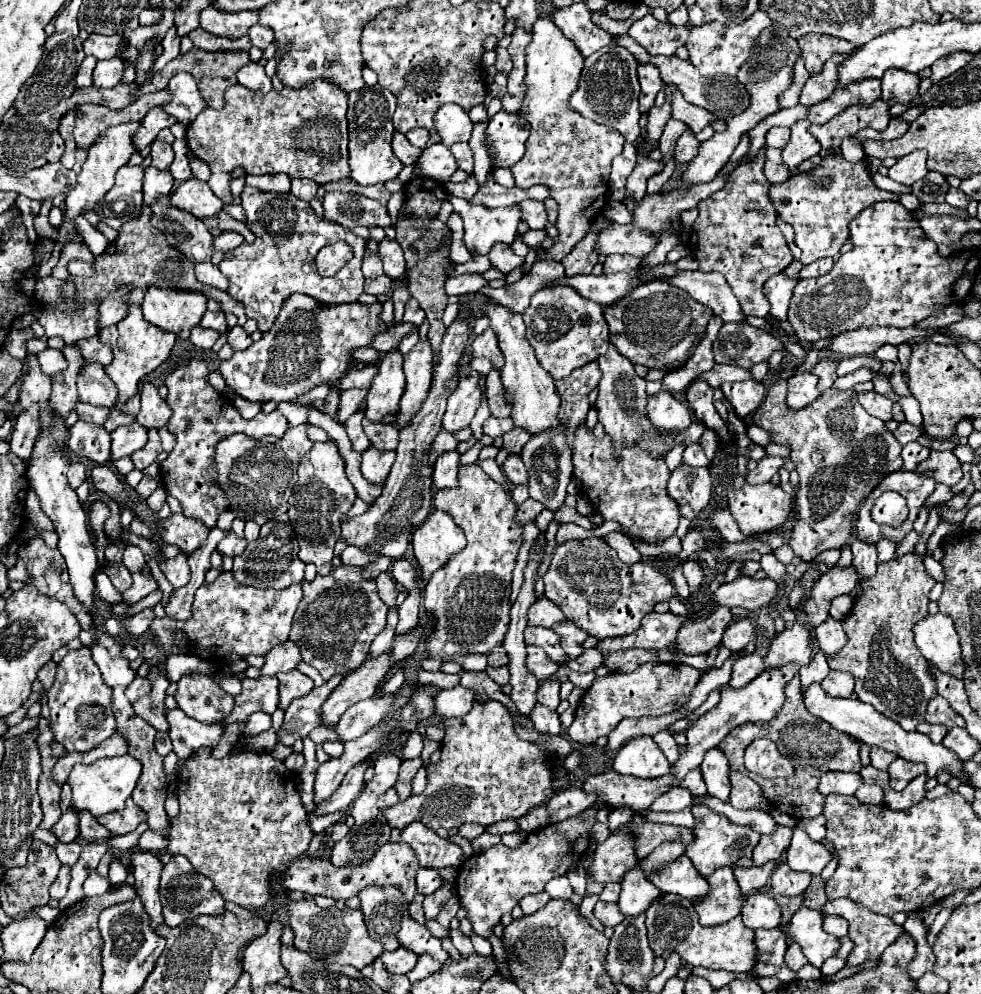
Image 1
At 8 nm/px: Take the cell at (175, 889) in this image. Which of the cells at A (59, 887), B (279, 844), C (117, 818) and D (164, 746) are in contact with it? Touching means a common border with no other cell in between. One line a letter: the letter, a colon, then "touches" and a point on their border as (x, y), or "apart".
A: apart
B: touches (201, 874)
C: apart
D: apart

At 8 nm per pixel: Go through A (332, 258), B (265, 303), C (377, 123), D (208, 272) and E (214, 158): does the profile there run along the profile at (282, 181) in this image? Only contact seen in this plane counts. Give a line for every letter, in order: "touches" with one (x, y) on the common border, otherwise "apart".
A: apart
B: touches (263, 190)
C: apart
D: apart
E: touches (271, 173)

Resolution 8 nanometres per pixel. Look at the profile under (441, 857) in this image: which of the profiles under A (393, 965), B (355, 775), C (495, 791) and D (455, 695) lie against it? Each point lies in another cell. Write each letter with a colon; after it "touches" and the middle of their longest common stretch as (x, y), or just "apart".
A: apart
B: apart
C: touches (422, 823)
D: apart

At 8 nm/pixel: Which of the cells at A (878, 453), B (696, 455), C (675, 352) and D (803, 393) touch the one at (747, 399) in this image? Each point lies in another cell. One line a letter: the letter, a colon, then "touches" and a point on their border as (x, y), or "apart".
A: touches (761, 403)
B: apart
C: apart
D: apart

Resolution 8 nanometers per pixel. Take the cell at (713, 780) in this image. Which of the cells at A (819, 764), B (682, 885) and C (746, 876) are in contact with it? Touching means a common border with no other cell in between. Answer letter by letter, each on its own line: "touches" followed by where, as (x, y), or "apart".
A: touches (725, 756)
B: apart
C: apart

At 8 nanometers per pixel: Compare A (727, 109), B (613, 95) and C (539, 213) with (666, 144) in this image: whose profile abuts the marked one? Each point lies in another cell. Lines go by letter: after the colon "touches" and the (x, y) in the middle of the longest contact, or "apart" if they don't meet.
A: apart
B: apart
C: apart

